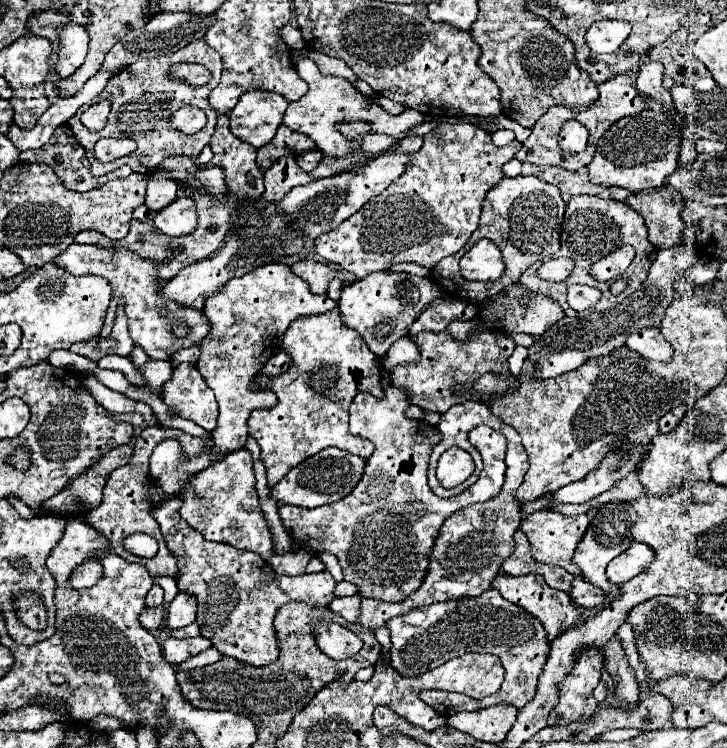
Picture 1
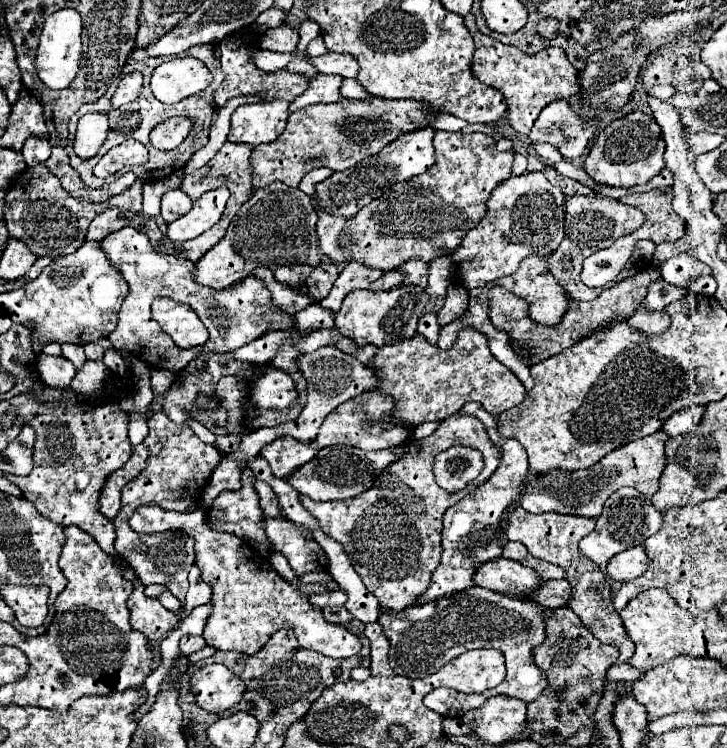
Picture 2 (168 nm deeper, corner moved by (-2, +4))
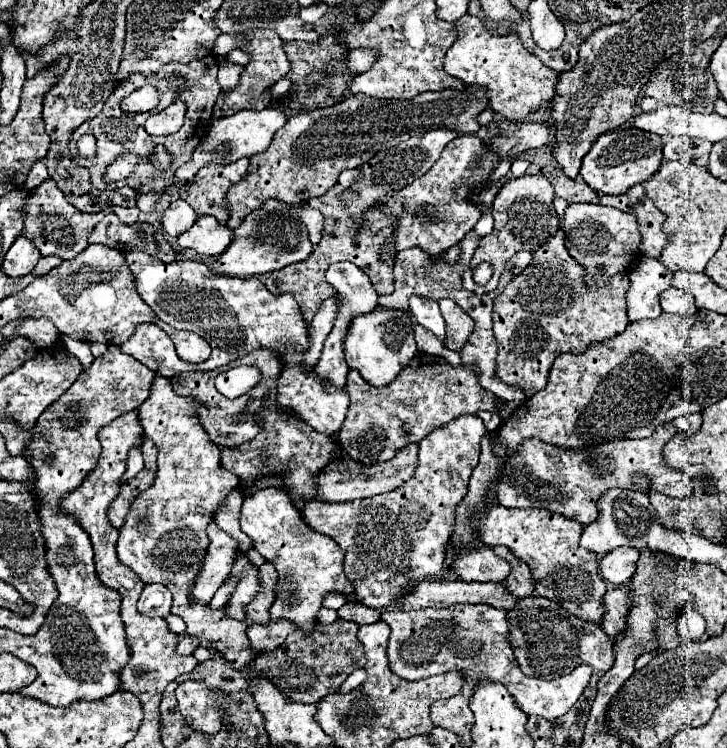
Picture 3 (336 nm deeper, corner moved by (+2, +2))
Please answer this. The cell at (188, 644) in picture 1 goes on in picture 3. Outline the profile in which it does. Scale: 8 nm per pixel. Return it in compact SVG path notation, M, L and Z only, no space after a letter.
M183 636L179 642L177 642L177 654L193 654L193 650L199 648L199 640L195 636Z

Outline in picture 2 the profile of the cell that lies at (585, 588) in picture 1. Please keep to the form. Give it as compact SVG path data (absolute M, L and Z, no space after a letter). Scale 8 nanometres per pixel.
M567 580L541 582L541 588L537 588L537 592L533 592L533 596L529 596L529 600L533 600L535 604L539 604L543 608L567 606L569 598L571 598L571 586Z

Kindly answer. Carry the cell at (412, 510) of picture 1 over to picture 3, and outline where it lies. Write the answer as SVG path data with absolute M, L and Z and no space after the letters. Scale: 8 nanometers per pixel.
M461 414L421 440L419 466L413 478L393 492L343 504L305 502L301 508L305 522L333 538L343 550L345 576L353 582L361 604L385 610L399 602L415 584L439 574L445 546L451 538L455 506L465 496L469 476L479 460L479 440L485 432L479 416Z

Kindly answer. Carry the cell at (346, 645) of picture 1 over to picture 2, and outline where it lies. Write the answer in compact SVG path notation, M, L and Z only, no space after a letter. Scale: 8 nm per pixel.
M147 504L135 510L131 526L141 534L155 534L165 530L183 530L197 540L195 562L201 568L203 580L213 588L213 614L205 626L203 638L209 646L217 650L235 650L253 656L261 650L273 632L281 628L291 628L299 644L307 650L321 652L329 658L349 658L361 650L361 640L349 634L343 626L335 626L323 620L323 612L307 602L307 594L327 592L321 584L299 584L299 588L287 584L269 564L269 560L249 546L245 540L217 532L207 526L203 512L197 508L193 512L167 512L157 508L157 504Z

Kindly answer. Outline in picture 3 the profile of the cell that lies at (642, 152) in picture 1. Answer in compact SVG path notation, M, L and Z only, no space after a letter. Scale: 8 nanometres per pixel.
M633 126L617 128L597 138L597 142L591 146L591 150L581 162L581 176L597 192L623 194L631 186L649 180L659 170L661 158L663 158L661 150L663 150L661 136L649 134Z

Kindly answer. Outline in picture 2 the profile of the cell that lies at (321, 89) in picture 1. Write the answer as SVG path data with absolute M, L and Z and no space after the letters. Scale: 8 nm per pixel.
M327 74L315 76L315 78L309 82L309 88L291 102L289 110L295 112L295 110L305 108L305 106L311 106L311 104L337 102L337 100L341 100L341 94L339 94L341 82L343 82L341 76L327 76Z

